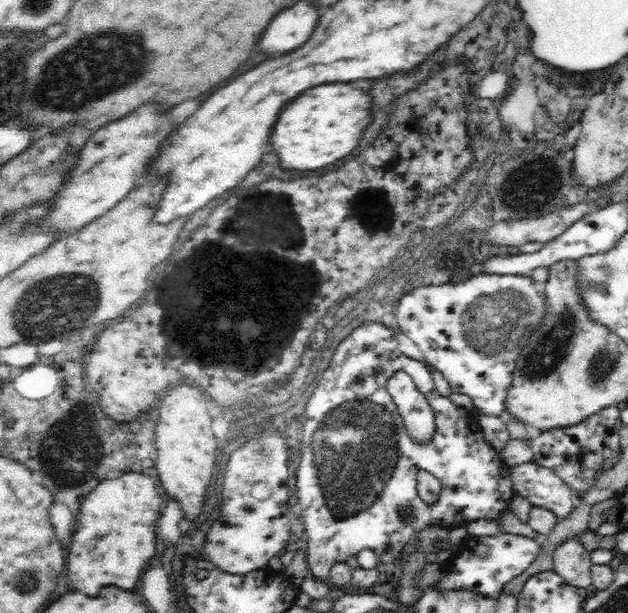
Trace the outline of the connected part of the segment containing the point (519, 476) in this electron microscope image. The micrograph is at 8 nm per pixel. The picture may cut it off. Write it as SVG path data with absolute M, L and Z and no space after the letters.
M534 459L509 466L514 490L532 506L545 508L559 519L565 519L575 508L574 490L551 469L534 462Z

